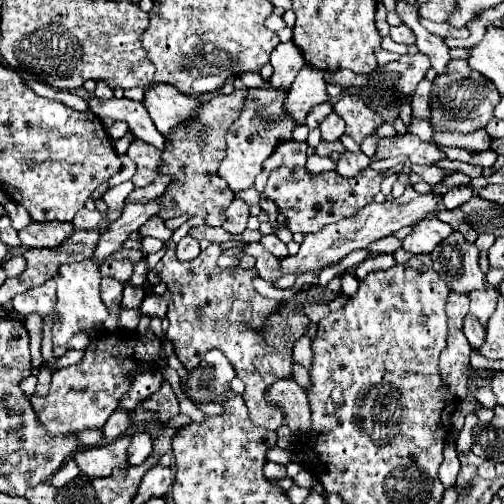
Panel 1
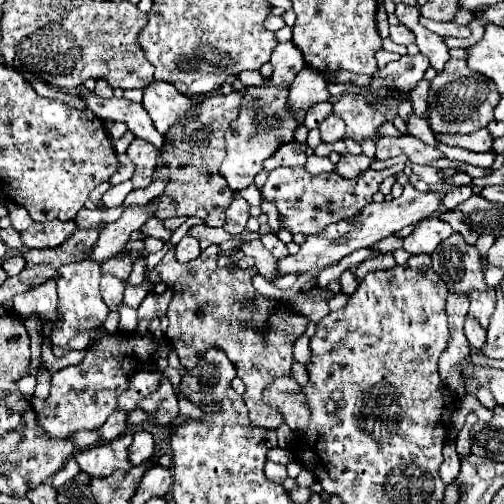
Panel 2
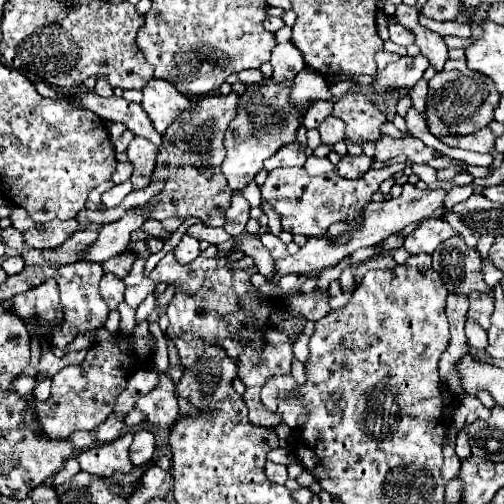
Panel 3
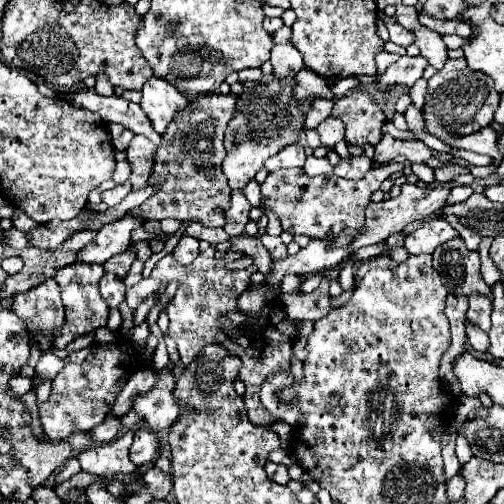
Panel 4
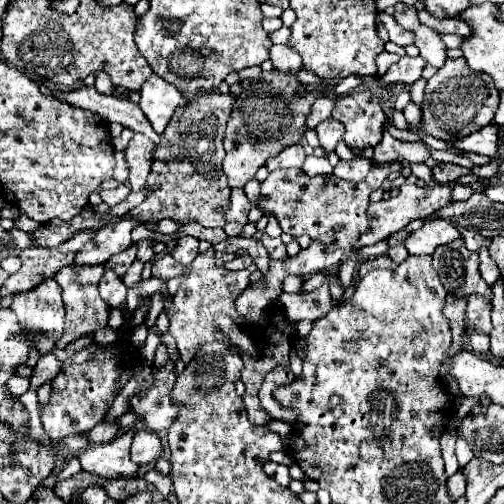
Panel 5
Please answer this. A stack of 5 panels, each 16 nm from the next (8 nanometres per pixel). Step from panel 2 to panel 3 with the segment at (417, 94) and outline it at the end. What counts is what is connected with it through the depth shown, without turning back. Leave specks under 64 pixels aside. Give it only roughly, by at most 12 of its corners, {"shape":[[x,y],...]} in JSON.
{"shape":[[422,78],[408,92],[418,112],[424,112],[428,82]]}

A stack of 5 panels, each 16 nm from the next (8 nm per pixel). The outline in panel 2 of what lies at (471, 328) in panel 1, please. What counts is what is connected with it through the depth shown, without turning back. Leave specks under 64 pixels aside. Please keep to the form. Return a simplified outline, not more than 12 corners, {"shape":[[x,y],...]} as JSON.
{"shape":[[466,318],[466,338],[480,352],[484,348],[486,330]]}

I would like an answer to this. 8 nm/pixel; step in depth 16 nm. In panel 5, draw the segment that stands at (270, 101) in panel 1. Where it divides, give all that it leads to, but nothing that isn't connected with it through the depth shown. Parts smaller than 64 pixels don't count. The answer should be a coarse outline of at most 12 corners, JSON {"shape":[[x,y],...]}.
{"shape":[[298,74],[246,78],[224,138],[222,170],[244,188],[298,144],[318,92]]}

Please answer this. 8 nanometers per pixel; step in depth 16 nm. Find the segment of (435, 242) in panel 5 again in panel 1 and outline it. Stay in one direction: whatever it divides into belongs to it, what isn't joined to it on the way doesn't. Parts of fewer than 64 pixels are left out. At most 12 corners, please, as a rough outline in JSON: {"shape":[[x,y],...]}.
{"shape":[[436,216],[420,220],[402,248],[430,254],[454,230]]}

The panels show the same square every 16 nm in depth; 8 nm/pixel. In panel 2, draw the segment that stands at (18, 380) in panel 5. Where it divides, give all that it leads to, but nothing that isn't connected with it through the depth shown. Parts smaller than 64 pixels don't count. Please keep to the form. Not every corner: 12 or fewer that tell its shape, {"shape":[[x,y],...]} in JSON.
{"shape":[[26,376],[16,385],[23,395],[31,396],[37,384],[36,376]]}

